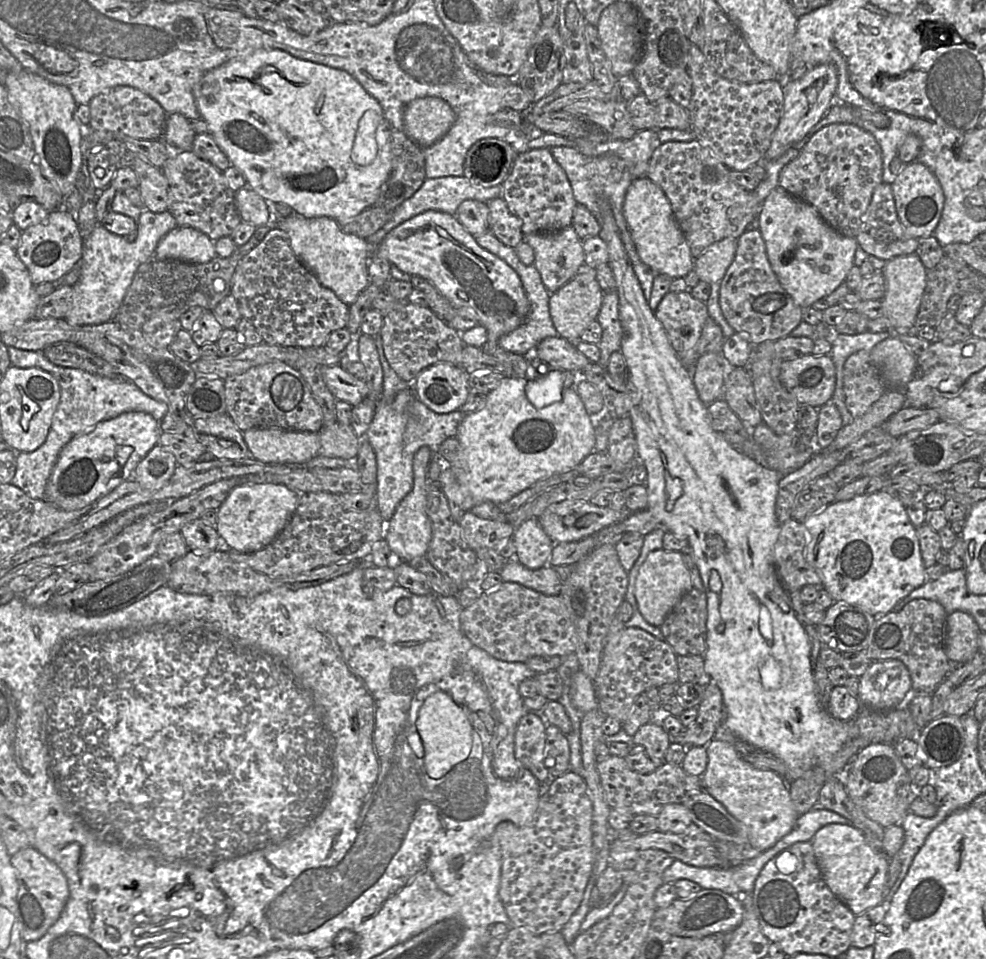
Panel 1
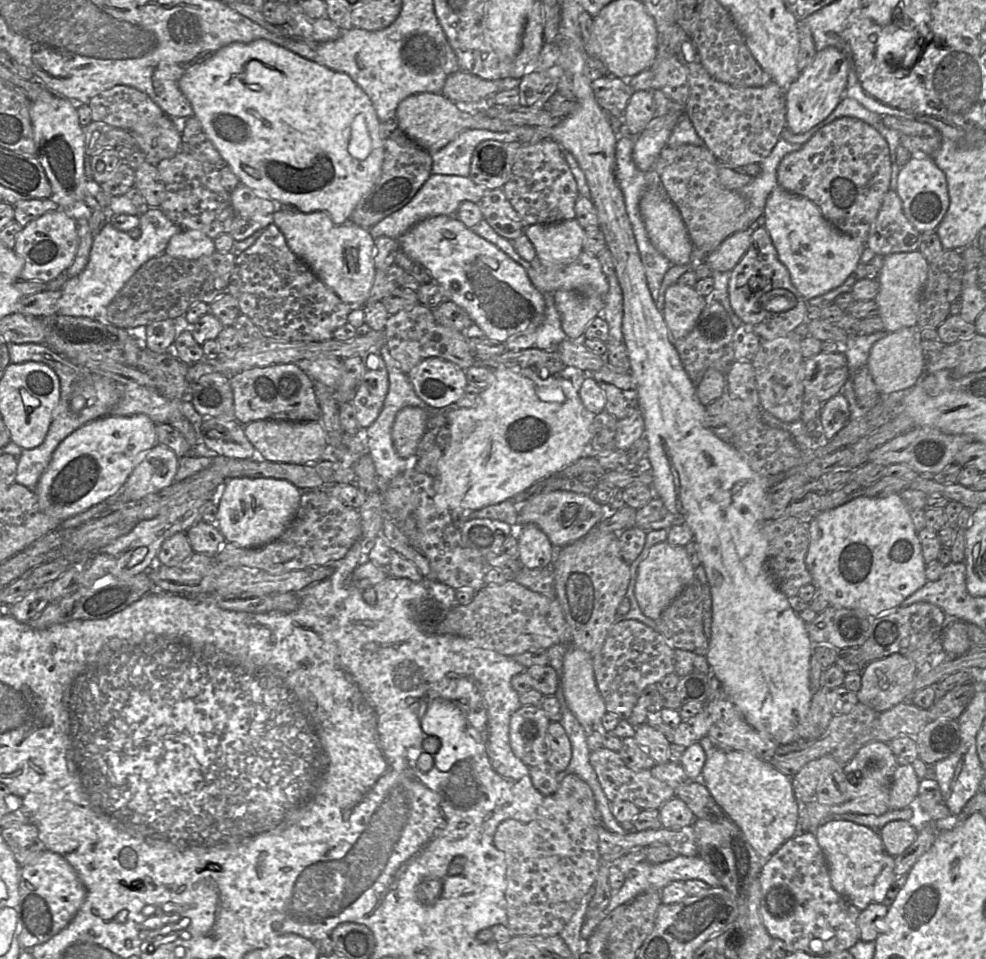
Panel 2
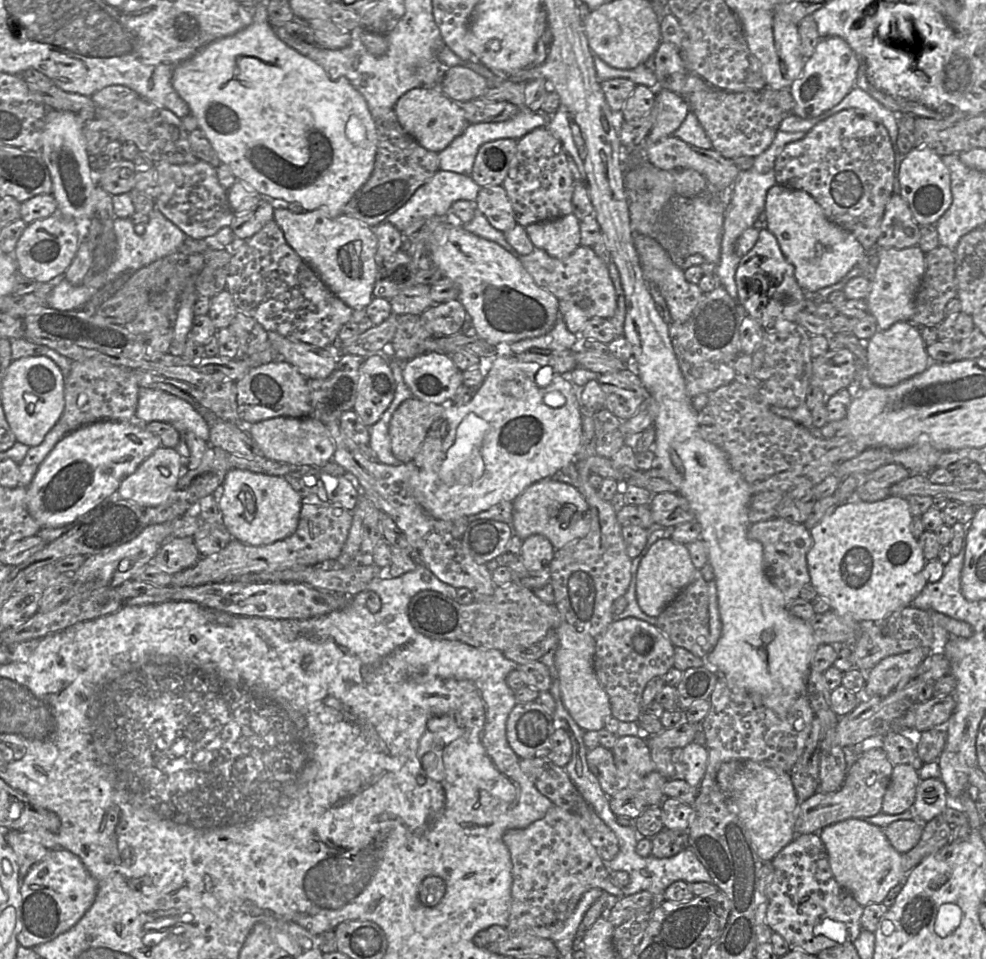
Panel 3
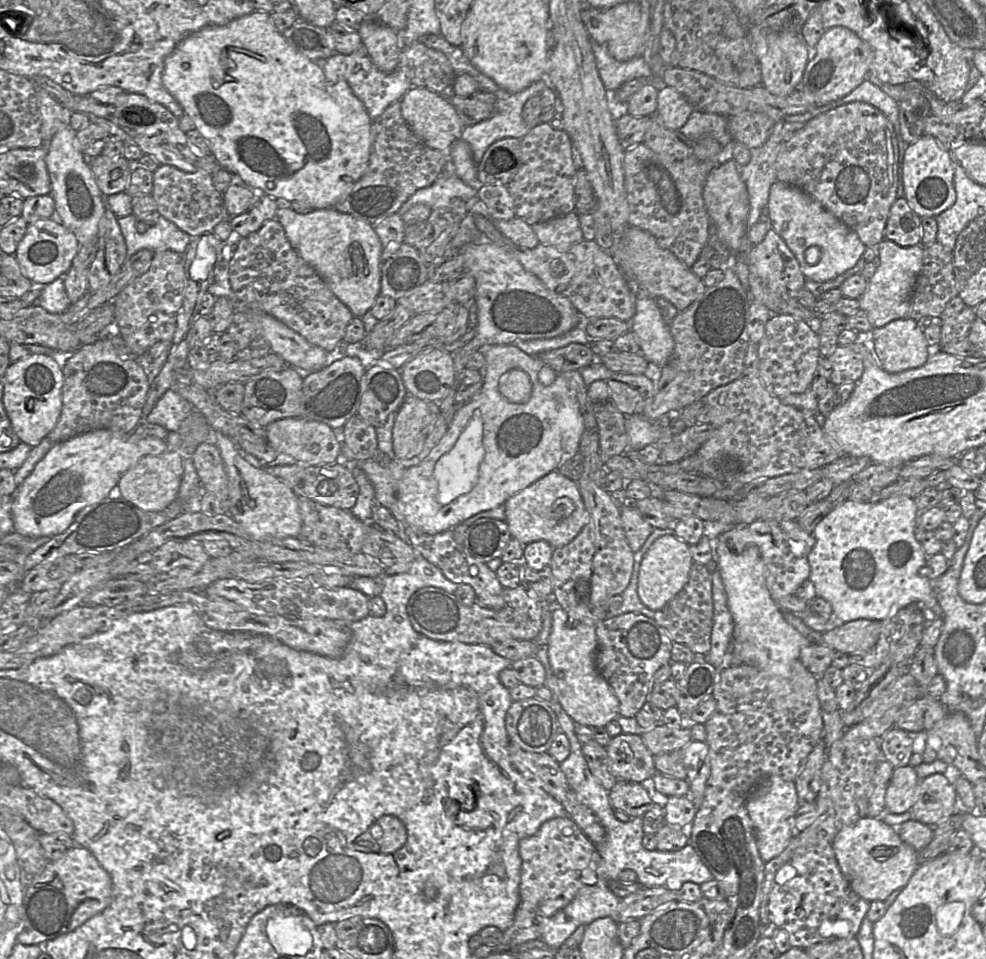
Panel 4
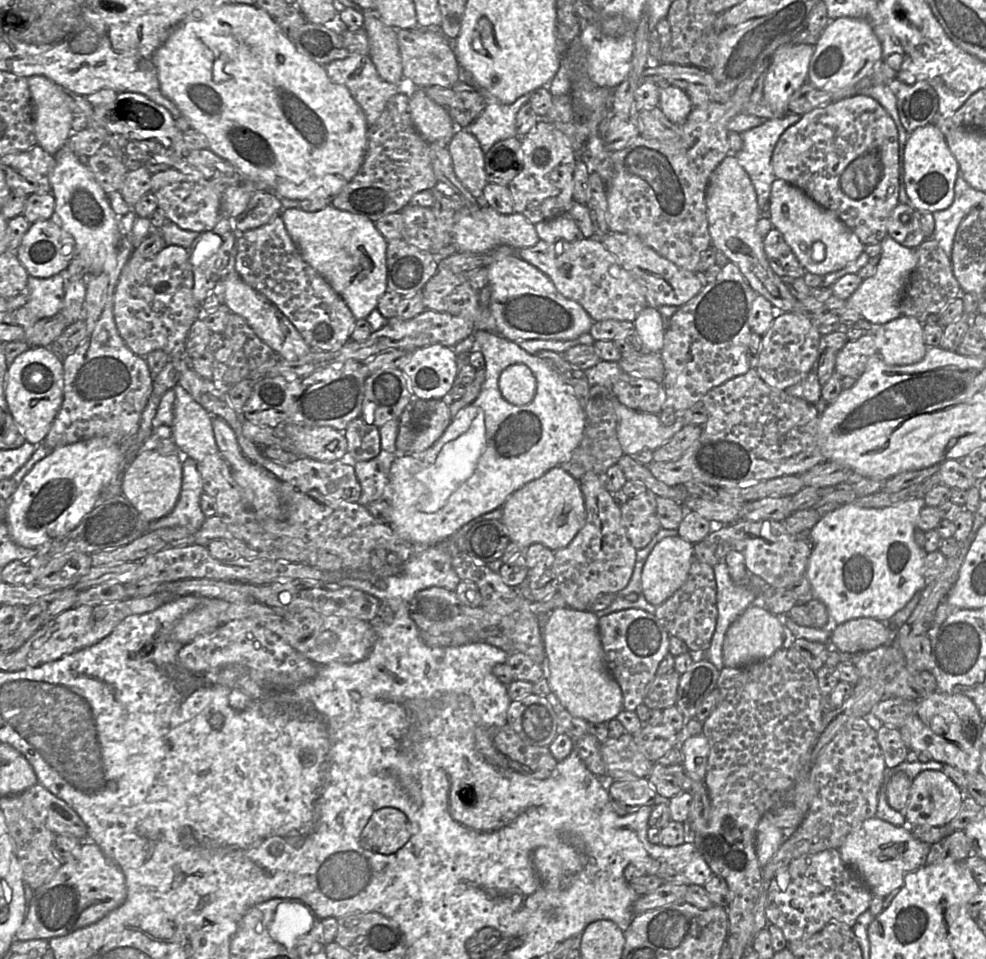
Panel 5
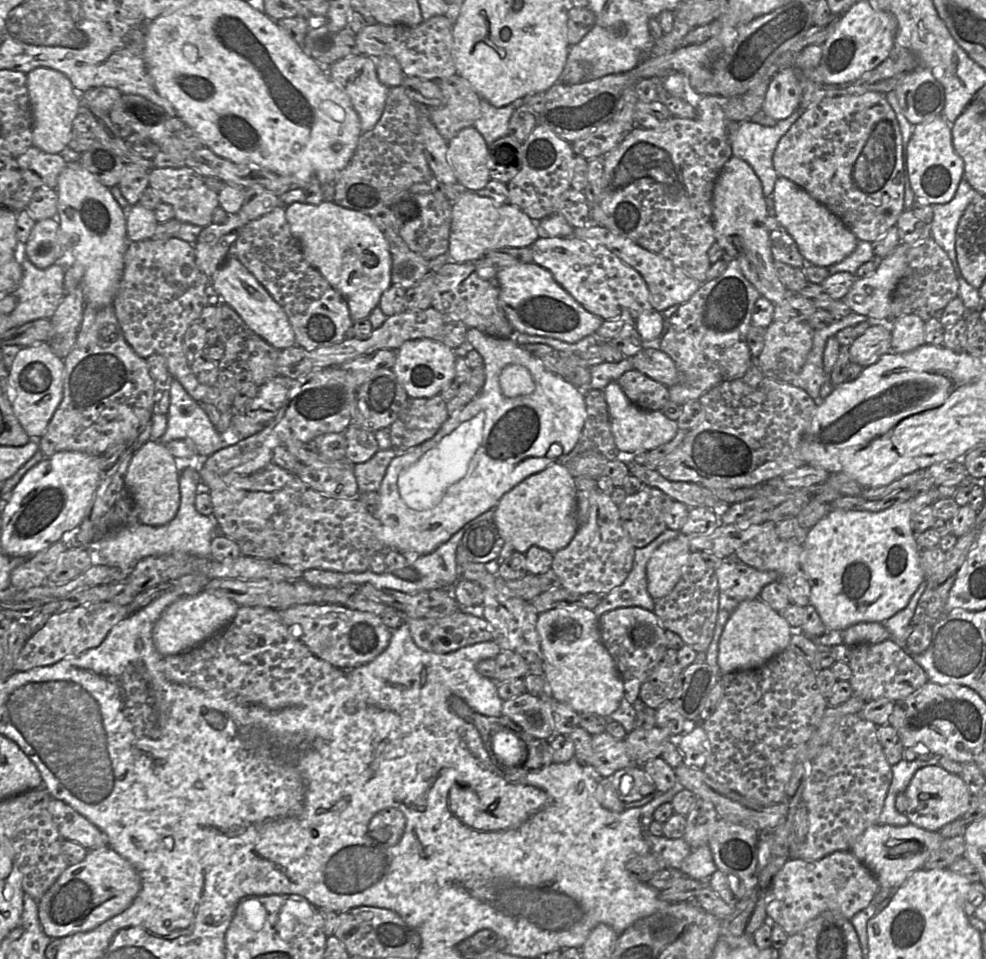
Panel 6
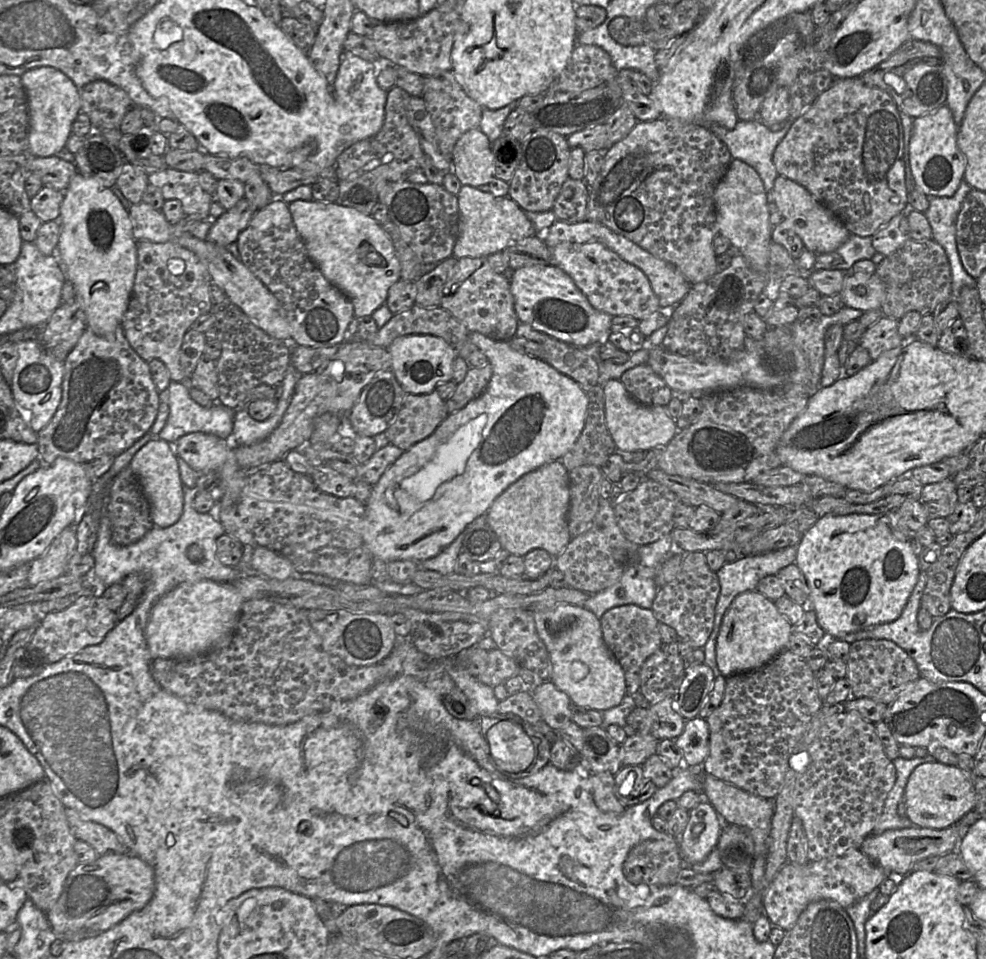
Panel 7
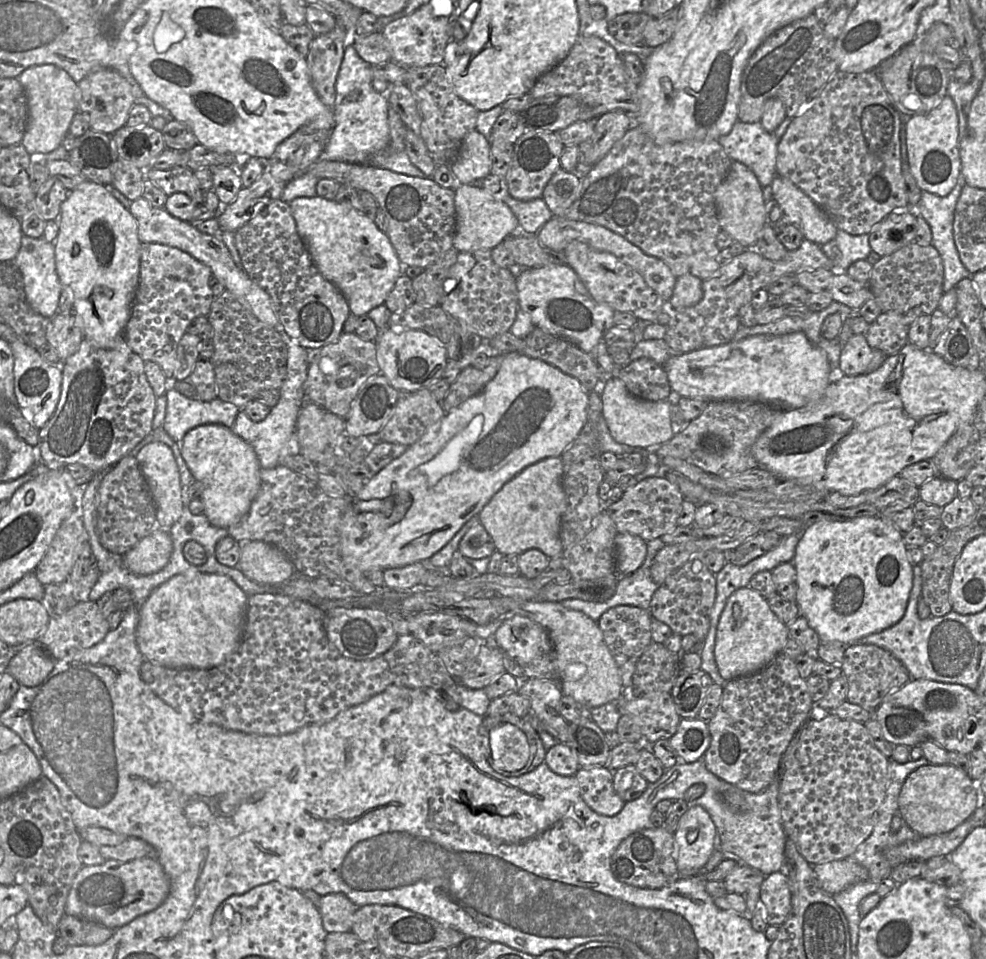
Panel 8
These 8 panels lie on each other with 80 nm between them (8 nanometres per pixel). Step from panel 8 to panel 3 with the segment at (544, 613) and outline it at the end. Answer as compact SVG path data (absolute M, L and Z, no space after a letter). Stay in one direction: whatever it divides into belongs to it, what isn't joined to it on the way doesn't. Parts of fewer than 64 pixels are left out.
M562 620L556 633L559 644L555 653L555 665L559 675L562 703L582 730L599 731L611 717L611 707L609 697L594 671L596 639L576 630L565 620Z

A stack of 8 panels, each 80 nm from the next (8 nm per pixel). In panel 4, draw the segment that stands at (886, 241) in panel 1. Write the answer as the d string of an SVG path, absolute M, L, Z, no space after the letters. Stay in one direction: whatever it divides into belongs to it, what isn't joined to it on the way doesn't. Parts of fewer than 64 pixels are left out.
M897 197L890 207L884 228L884 239L902 247L921 241L921 218L913 211L904 197Z

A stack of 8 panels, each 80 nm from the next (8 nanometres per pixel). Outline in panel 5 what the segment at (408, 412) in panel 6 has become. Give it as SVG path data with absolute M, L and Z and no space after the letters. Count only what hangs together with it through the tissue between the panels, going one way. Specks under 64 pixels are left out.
M417 400L411 405L414 438L407 454L418 454L436 442L448 427L451 417L444 400Z

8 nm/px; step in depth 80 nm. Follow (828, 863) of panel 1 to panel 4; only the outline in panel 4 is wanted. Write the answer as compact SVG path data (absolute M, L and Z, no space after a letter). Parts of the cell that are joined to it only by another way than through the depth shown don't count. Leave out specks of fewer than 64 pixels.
M862 817L858 819L855 823L843 827L835 836L834 840L831 843L835 859L838 865L838 868L842 874L842 876L845 878L845 880L848 882L850 888L861 898L865 899L868 902L872 901L885 901L888 896L896 889L903 889L906 884L908 883L910 877L913 875L915 870L919 866L919 858L918 858L918 852L915 851L911 846L904 843L898 834L896 833L896 830L893 826L889 826L882 822L880 818L870 818L870 817Z

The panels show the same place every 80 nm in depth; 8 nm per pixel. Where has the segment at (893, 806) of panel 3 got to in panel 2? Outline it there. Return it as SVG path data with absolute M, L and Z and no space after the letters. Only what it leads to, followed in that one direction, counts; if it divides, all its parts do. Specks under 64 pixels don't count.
M912 764L899 765L894 772L889 792L890 810L908 808L918 795L920 781Z

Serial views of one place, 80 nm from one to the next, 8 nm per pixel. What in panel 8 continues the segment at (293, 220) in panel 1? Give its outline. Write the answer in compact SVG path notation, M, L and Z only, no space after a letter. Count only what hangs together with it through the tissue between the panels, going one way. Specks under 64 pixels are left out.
M319 196L299 197L289 204L297 233L304 242L312 262L321 275L345 296L350 312L360 317L384 304L397 278L403 274L403 265L387 234L379 230L374 218L360 214L349 204L337 203Z

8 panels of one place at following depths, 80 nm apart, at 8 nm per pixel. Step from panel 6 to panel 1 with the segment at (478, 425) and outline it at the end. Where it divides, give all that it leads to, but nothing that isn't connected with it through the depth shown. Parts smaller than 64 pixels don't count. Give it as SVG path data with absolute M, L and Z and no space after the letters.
M505 376L499 385L487 394L484 405L474 412L466 413L458 426L456 438L463 452L463 469L458 471L458 482L460 485L466 486L468 495L474 502L474 506L484 502L493 502L495 504L506 502L541 479L546 479L554 474L571 471L594 451L594 417L592 417L586 411L581 398L576 392L576 388L570 387L564 390L562 399L560 401L542 408L537 408L526 393L527 383L528 380L526 378Z

